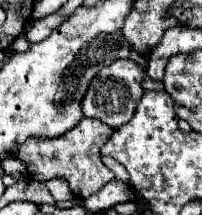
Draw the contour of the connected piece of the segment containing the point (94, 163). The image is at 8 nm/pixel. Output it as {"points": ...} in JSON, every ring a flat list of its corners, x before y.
{"points":[[83,117,77,127,73,127,71,131,67,131,67,135,61,135,59,139,51,139,51,141,27,139,21,145,17,157,27,165,27,171,35,181,47,181,51,177,63,177,69,181,69,187,71,187,75,197,87,199,87,197,95,195,97,191,101,191,105,187,105,183,109,183,113,179,113,171,109,171,103,165,101,153,99,153,99,149,113,135,113,131,115,129,107,127,105,123]]}

